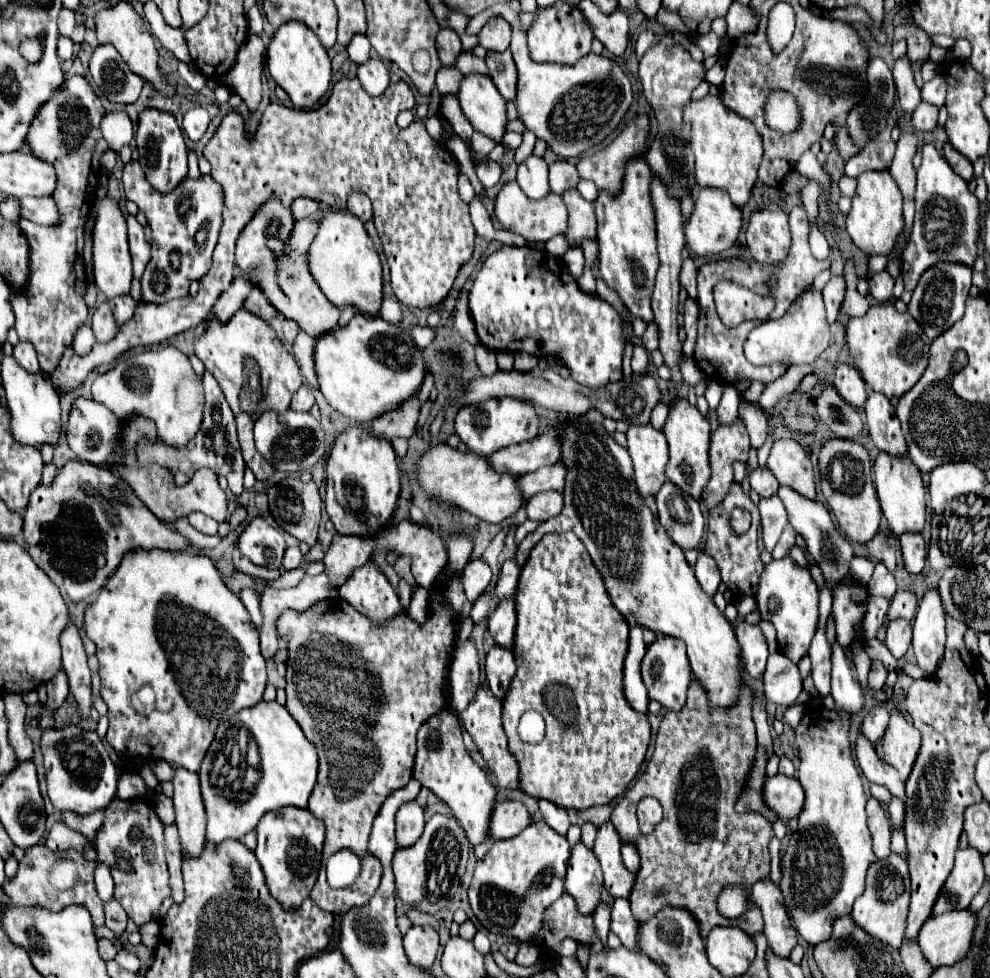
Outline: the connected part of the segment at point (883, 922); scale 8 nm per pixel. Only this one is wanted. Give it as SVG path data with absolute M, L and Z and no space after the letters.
M891 855L885 861L877 861L875 865L871 865L871 869L867 873L865 891L855 901L851 915L853 915L855 923L859 927L863 927L869 935L899 949L903 943L903 935L905 935L909 895L911 895L911 883L909 883L907 861L901 859L899 855Z

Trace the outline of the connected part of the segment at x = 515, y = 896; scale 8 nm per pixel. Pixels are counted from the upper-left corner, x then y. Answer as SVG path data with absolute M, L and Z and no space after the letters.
M535 823L517 837L495 841L485 859L477 863L469 887L473 915L495 935L533 941L537 931L543 927L545 911L563 895L569 855L571 845L567 839L557 835L547 823Z

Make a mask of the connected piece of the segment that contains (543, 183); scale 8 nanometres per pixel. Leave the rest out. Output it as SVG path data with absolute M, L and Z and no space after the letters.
M535 155L527 157L527 161L523 161L517 167L517 183L529 199L533 201L543 199L545 195L551 193L549 179L547 179L547 163Z

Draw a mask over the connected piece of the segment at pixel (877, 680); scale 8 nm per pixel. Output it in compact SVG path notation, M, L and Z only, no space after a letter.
M873 661L871 671L869 671L869 687L877 691L885 685L885 679L887 679L887 669L883 667L881 661Z

